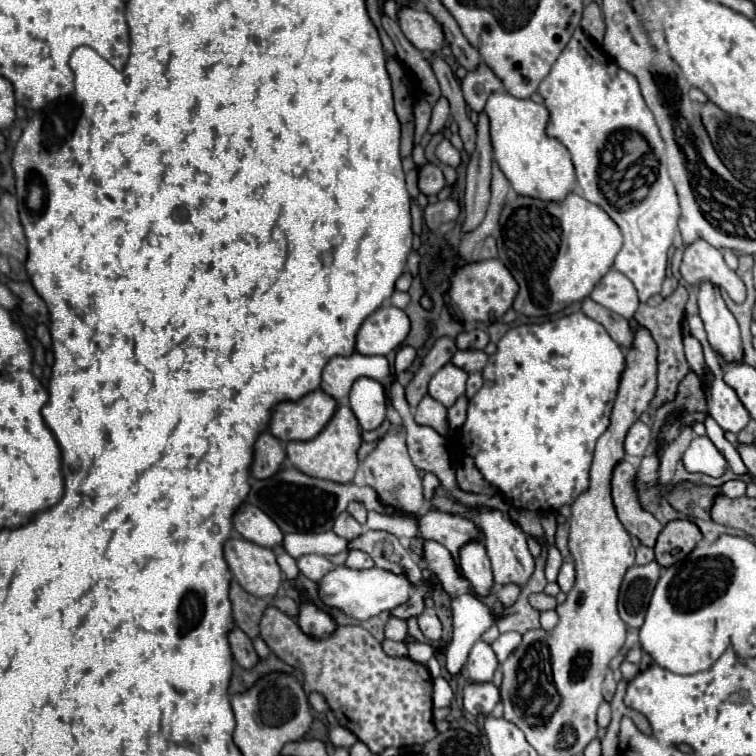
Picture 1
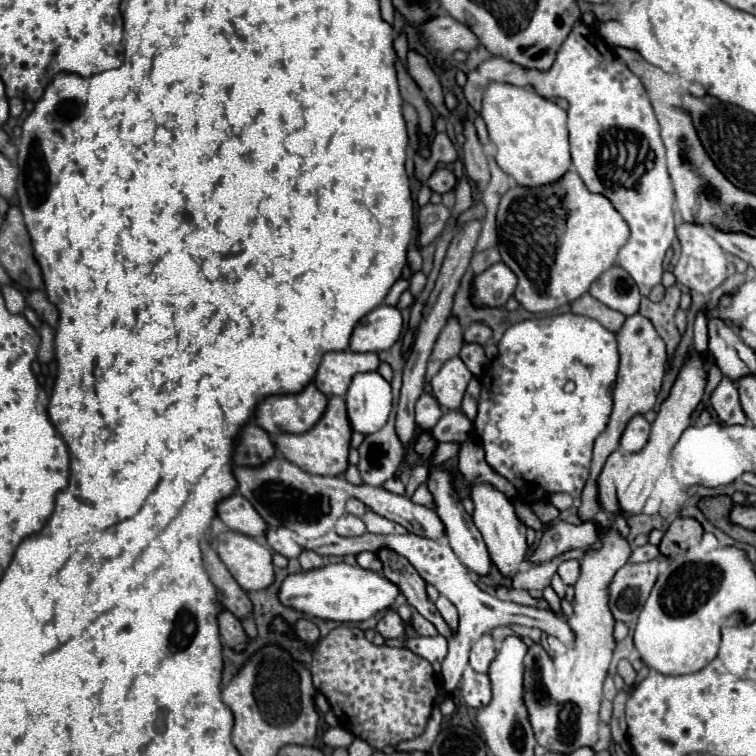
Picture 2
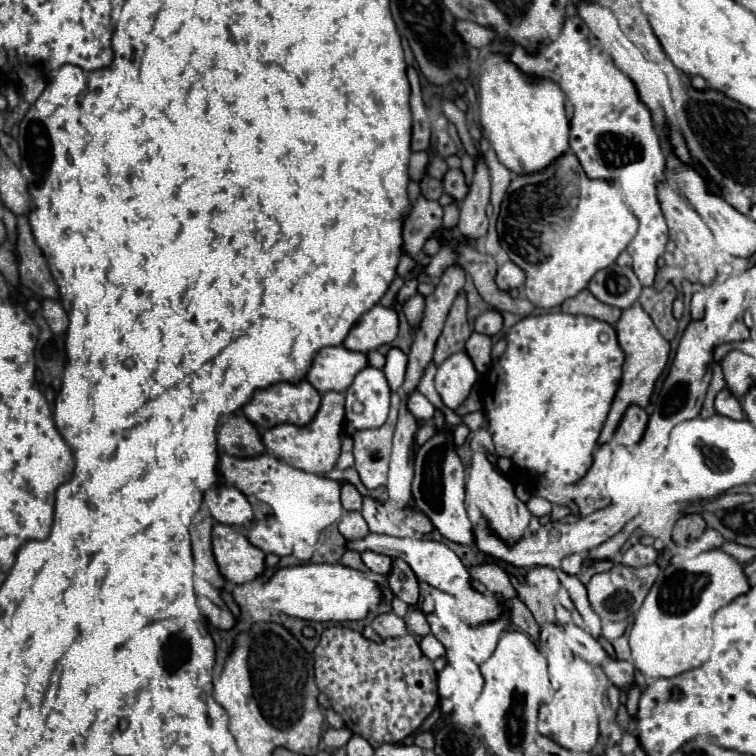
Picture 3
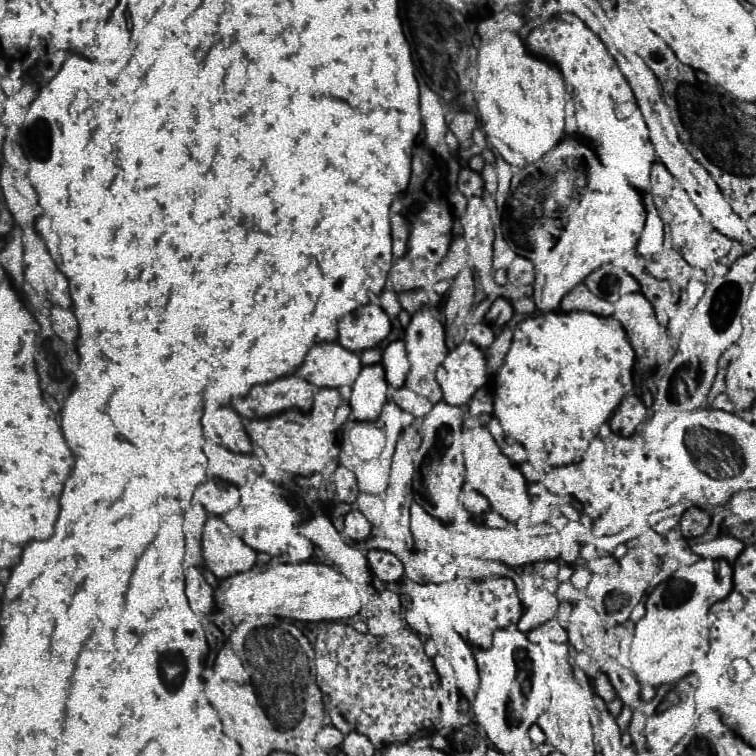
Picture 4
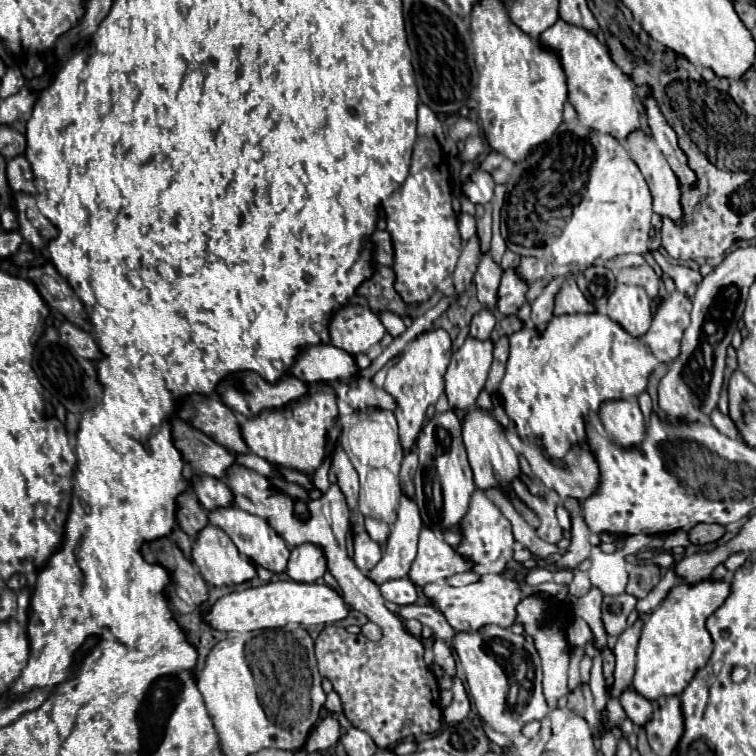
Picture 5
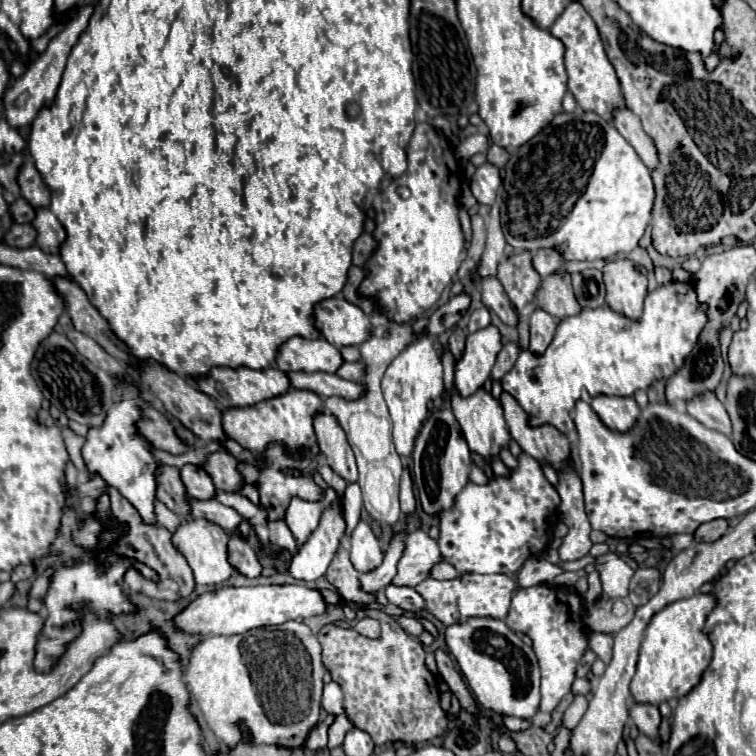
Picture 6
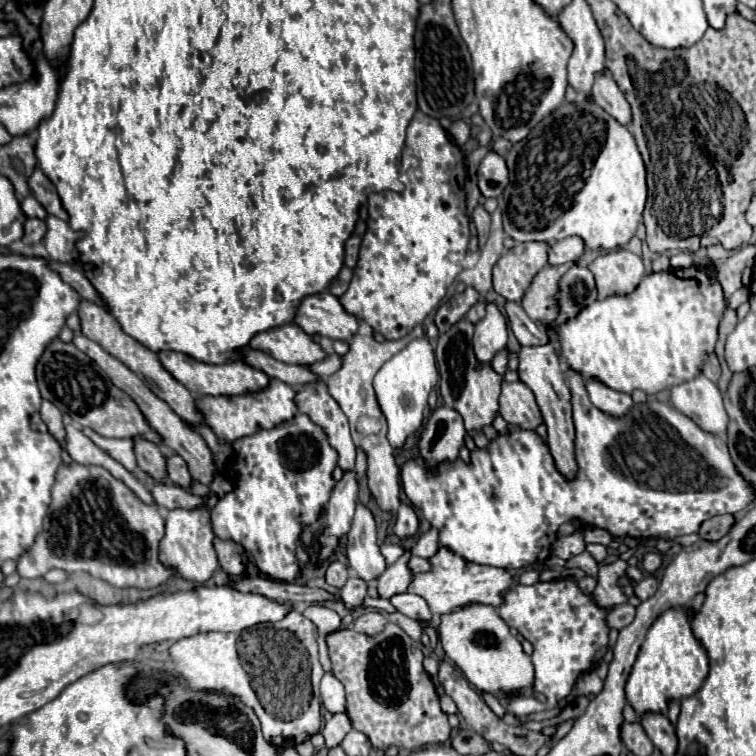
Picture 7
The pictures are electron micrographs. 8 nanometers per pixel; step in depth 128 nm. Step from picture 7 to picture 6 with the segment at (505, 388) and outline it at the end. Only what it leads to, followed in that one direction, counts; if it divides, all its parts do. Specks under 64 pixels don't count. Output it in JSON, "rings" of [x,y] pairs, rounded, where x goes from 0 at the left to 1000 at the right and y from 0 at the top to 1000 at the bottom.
{"rings":[[[664,519],[661,524],[667,553],[675,569],[675,577],[688,587],[693,598],[698,598],[704,606],[709,606],[714,614],[728,611],[733,622],[743,622],[749,608],[754,606],[754,585],[751,579],[735,569],[730,561],[717,563],[701,563],[698,548],[683,526],[672,519]]]}

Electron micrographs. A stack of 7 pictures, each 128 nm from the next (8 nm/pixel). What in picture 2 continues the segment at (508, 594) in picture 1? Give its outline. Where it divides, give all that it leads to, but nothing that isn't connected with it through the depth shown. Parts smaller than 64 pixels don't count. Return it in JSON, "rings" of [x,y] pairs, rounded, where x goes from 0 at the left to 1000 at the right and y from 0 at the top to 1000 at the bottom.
{"rings":[[[738,735],[722,746],[714,749],[704,749],[696,757],[685,757],[677,765],[677,778],[690,778],[690,780],[720,780],[728,775],[730,762],[735,759],[735,751],[743,741],[751,741],[746,735]]]}

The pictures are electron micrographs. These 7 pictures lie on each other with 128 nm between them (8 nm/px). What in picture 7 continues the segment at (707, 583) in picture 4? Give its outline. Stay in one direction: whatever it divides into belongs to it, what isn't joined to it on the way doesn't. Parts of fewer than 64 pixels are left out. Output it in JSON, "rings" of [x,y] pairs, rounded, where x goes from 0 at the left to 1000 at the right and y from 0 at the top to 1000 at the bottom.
{"rings":[[[886,804],[868,817],[844,862],[836,889],[828,899],[828,926],[844,947],[854,942],[884,942],[884,929],[915,921],[937,894],[937,868],[913,833],[905,804]]]}

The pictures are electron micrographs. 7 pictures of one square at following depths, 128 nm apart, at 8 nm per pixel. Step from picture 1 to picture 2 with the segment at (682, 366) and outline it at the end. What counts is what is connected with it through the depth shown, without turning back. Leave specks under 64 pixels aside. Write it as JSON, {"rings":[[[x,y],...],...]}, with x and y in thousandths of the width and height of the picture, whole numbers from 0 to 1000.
{"rings":[[[886,378],[881,381],[881,392],[873,399],[860,399],[854,392],[849,392],[849,402],[847,402],[847,415],[865,429],[868,439],[881,452],[884,471],[892,468],[899,452],[899,442],[892,429],[892,413],[897,410],[897,399],[899,399],[899,384],[897,378]]]}

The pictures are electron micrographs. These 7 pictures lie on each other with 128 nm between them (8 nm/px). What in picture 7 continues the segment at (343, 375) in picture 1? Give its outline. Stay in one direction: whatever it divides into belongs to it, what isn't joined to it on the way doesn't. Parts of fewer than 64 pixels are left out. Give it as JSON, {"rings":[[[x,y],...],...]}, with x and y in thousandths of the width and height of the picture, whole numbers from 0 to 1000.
{"rings":[[[373,429],[354,439],[341,439],[331,450],[331,460],[347,463],[378,481],[415,481],[429,476],[429,463],[392,429]]]}

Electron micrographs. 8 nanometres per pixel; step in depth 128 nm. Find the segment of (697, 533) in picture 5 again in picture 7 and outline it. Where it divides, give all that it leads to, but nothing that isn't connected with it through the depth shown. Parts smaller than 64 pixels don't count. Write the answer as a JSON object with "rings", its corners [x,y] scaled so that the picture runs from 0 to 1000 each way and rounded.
{"rings":[[[958,680],[958,683],[944,683],[939,688],[934,688],[929,696],[926,696],[926,709],[931,714],[952,714],[971,693],[971,683],[968,680]]]}

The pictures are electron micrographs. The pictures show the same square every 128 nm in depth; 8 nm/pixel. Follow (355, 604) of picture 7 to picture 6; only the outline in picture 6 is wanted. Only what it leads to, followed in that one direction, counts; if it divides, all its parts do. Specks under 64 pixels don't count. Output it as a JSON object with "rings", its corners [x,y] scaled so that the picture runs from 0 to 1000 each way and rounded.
{"rings":[[[524,706],[519,712],[519,717],[516,717],[516,725],[513,725],[513,730],[508,735],[505,749],[500,749],[492,757],[476,759],[476,778],[481,778],[481,783],[495,786],[497,780],[516,772],[516,767],[524,759],[524,746],[526,746],[526,741],[532,735],[532,728],[534,728],[534,712],[537,712],[534,706]]]}

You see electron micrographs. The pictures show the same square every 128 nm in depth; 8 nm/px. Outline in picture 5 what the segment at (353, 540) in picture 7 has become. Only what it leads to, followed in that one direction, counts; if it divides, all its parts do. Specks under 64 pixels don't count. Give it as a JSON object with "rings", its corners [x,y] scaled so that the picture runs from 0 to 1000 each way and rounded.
{"rings":[[[474,704],[468,709],[468,743],[479,757],[487,757],[489,751],[495,751],[500,746],[500,741],[505,738],[505,725],[503,720],[497,720],[487,704]]]}

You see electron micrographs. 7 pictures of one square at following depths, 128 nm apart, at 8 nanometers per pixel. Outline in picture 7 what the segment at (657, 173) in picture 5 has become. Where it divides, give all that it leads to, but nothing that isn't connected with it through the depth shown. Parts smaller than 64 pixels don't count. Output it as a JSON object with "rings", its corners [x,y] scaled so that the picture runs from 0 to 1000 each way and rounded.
{"rings":[[[799,93],[794,101],[788,101],[786,114],[783,114],[783,132],[794,143],[799,143],[804,151],[810,151],[820,164],[833,164],[836,161],[833,140],[831,140],[825,124],[820,122],[820,116],[815,114],[807,95]]]}

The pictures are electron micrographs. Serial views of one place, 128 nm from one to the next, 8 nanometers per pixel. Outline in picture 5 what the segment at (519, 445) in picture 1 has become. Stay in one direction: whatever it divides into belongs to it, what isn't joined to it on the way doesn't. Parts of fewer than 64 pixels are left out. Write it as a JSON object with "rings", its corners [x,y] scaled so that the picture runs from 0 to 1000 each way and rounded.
{"rings":[[[886,386],[870,399],[868,413],[862,415],[860,437],[844,447],[794,413],[733,418],[720,439],[712,439],[709,434],[690,434],[688,439],[677,442],[675,474],[669,481],[669,495],[659,511],[659,521],[664,524],[664,537],[672,553],[683,561],[683,571],[690,579],[709,582],[721,594],[729,594],[729,602],[735,607],[743,607],[758,589],[775,589],[772,553],[780,542],[791,542],[802,529],[844,525],[854,516],[862,489],[873,479],[884,481],[899,468],[899,450],[913,429],[913,410],[915,399],[907,389]]]}

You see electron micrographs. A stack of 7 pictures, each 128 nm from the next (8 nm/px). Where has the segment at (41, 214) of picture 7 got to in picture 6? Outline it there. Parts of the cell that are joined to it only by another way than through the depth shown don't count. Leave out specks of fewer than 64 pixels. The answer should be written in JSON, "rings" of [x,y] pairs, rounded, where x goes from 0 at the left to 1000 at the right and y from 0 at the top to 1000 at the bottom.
{"rings":[[[24,262],[13,272],[13,280],[16,280],[19,294],[24,294],[24,296],[34,296],[34,294],[42,294],[48,288],[48,275],[34,262]]]}

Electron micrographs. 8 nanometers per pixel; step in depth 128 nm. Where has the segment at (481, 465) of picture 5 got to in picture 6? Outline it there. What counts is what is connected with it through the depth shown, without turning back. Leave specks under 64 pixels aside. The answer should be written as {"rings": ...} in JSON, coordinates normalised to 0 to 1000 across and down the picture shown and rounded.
{"rings":[[[598,511],[598,521],[595,521],[595,534],[598,534],[598,545],[603,550],[603,556],[608,558],[611,574],[622,590],[622,595],[638,601],[640,606],[653,606],[661,601],[664,590],[672,590],[675,582],[675,571],[669,566],[667,550],[664,550],[664,537],[661,529],[653,526],[646,516],[632,513],[624,524],[608,524],[603,519],[603,513]]]}

